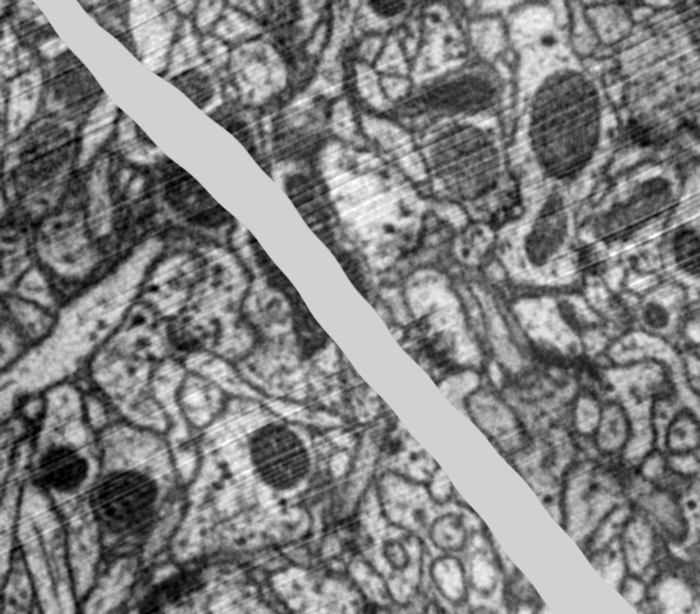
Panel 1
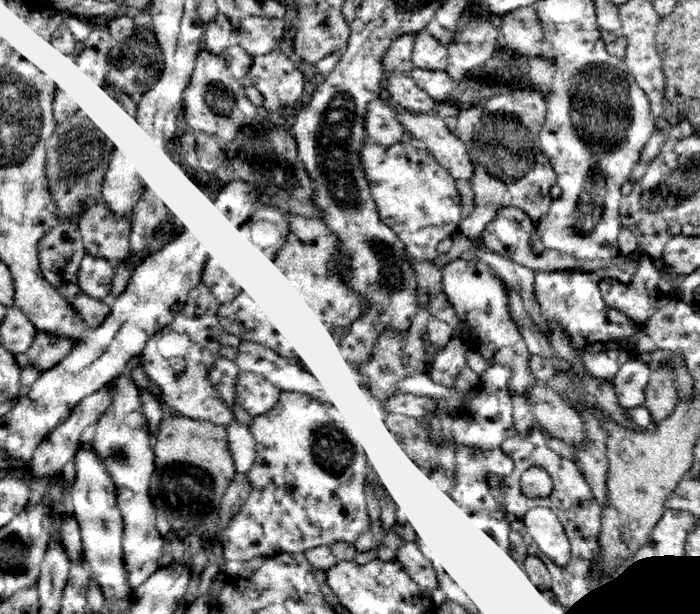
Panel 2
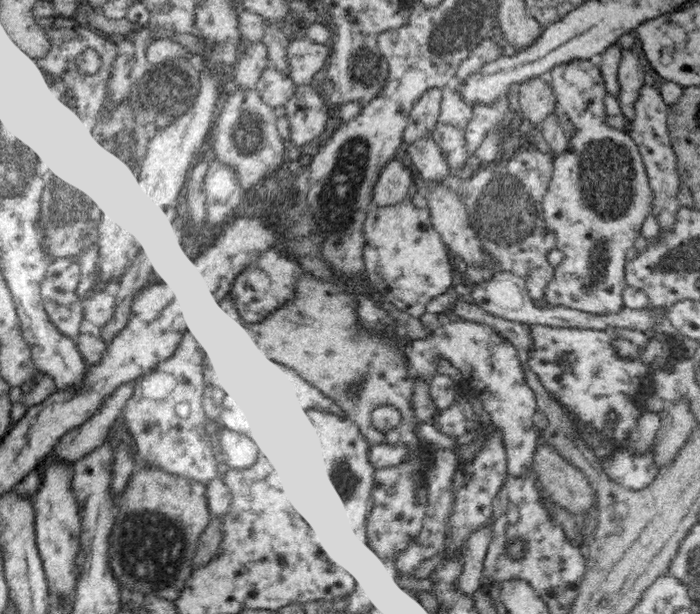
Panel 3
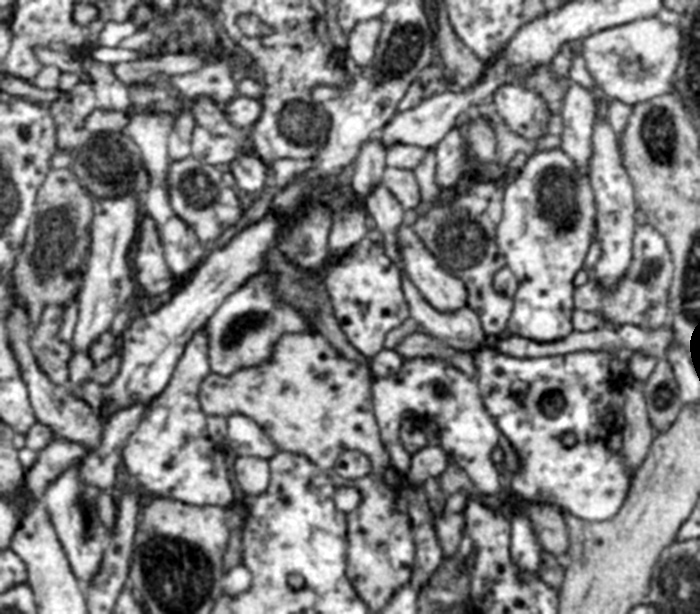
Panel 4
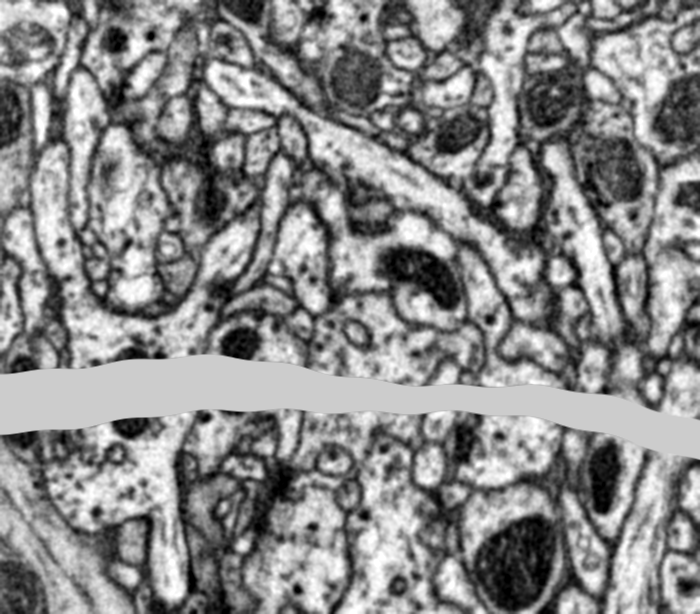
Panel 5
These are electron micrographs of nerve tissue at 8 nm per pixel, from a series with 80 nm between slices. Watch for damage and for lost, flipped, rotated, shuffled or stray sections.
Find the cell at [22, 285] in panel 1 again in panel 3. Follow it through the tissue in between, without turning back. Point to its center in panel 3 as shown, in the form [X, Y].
[97, 307]

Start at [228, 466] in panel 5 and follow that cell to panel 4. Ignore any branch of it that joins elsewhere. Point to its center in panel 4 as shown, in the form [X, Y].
[432, 461]

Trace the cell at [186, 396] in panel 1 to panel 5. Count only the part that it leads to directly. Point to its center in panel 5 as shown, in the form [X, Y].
[430, 464]

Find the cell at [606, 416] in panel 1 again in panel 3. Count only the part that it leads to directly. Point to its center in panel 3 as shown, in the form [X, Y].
[677, 423]

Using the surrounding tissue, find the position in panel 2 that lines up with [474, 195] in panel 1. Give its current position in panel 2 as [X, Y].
[512, 180]

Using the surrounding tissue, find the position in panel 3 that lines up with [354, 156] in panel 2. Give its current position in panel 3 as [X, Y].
[353, 211]

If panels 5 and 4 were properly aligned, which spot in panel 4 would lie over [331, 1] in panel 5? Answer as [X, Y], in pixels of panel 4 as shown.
[322, 48]

